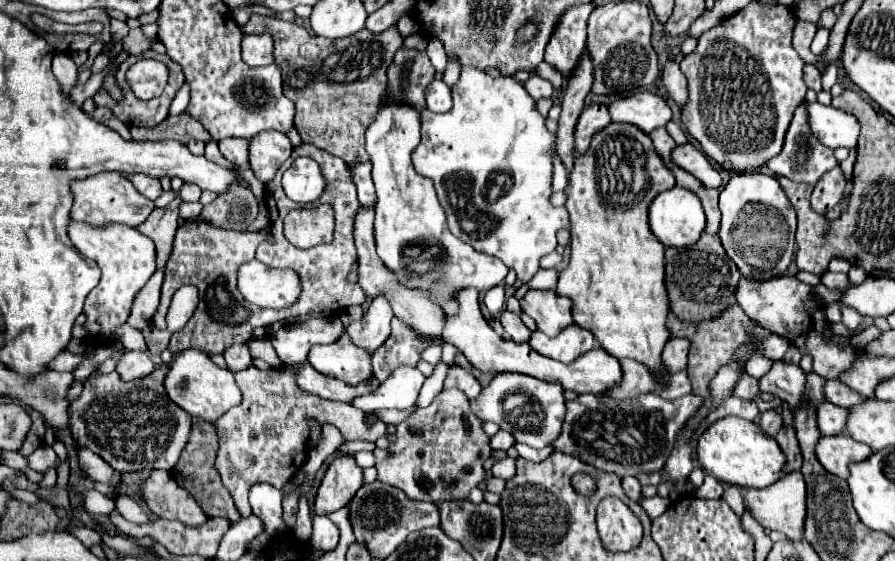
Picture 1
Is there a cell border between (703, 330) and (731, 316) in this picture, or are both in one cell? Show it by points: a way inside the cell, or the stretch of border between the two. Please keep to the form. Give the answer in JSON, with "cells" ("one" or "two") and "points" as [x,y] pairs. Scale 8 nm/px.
{"cells":"one","points":[[717,326]]}

